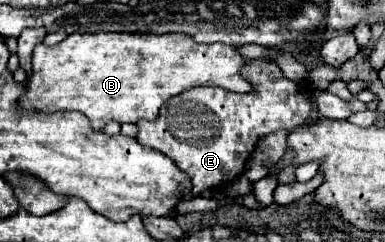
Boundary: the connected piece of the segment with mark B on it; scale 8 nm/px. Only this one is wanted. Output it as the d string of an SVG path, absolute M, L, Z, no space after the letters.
M95 32L95 34L69 34L61 44L57 46L43 46L37 44L35 52L33 52L33 74L27 80L27 94L21 98L21 104L25 110L41 110L41 112L57 112L57 110L77 110L83 112L89 120L93 130L103 130L103 126L109 120L117 120L119 124L123 122L137 122L141 118L145 120L155 120L157 112L161 108L161 104L165 104L169 98L193 88L193 86L219 86L225 90L233 90L233 92L251 92L255 86L249 84L249 80L245 80L241 76L241 68L247 64L247 58L243 58L243 54L237 50L237 46L227 46L227 44L197 44L193 38L189 36L181 36L181 34L151 34L151 32Z

